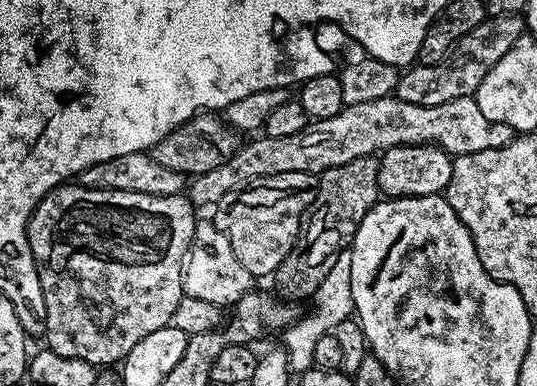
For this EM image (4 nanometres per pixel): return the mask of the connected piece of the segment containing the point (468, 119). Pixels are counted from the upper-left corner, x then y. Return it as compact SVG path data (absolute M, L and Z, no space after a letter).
M389 96L382 100L366 100L366 104L354 104L345 106L338 112L338 116L330 116L330 120L321 122L309 121L307 126L292 136L270 138L267 136L256 136L253 142L248 142L237 149L226 164L214 168L205 174L195 175L187 183L186 197L193 206L203 208L211 207L222 196L231 190L239 190L247 186L249 182L255 182L257 178L266 176L278 176L282 172L306 172L307 174L321 175L325 170L334 168L338 164L350 164L350 160L373 157L377 152L383 152L395 146L413 146L429 142L431 146L440 146L450 155L473 154L484 151L487 147L504 147L511 142L514 132L509 125L489 122L482 110L478 108L475 97L459 98L458 100L446 100L446 104L434 104L423 106L422 104L406 104L401 98Z

